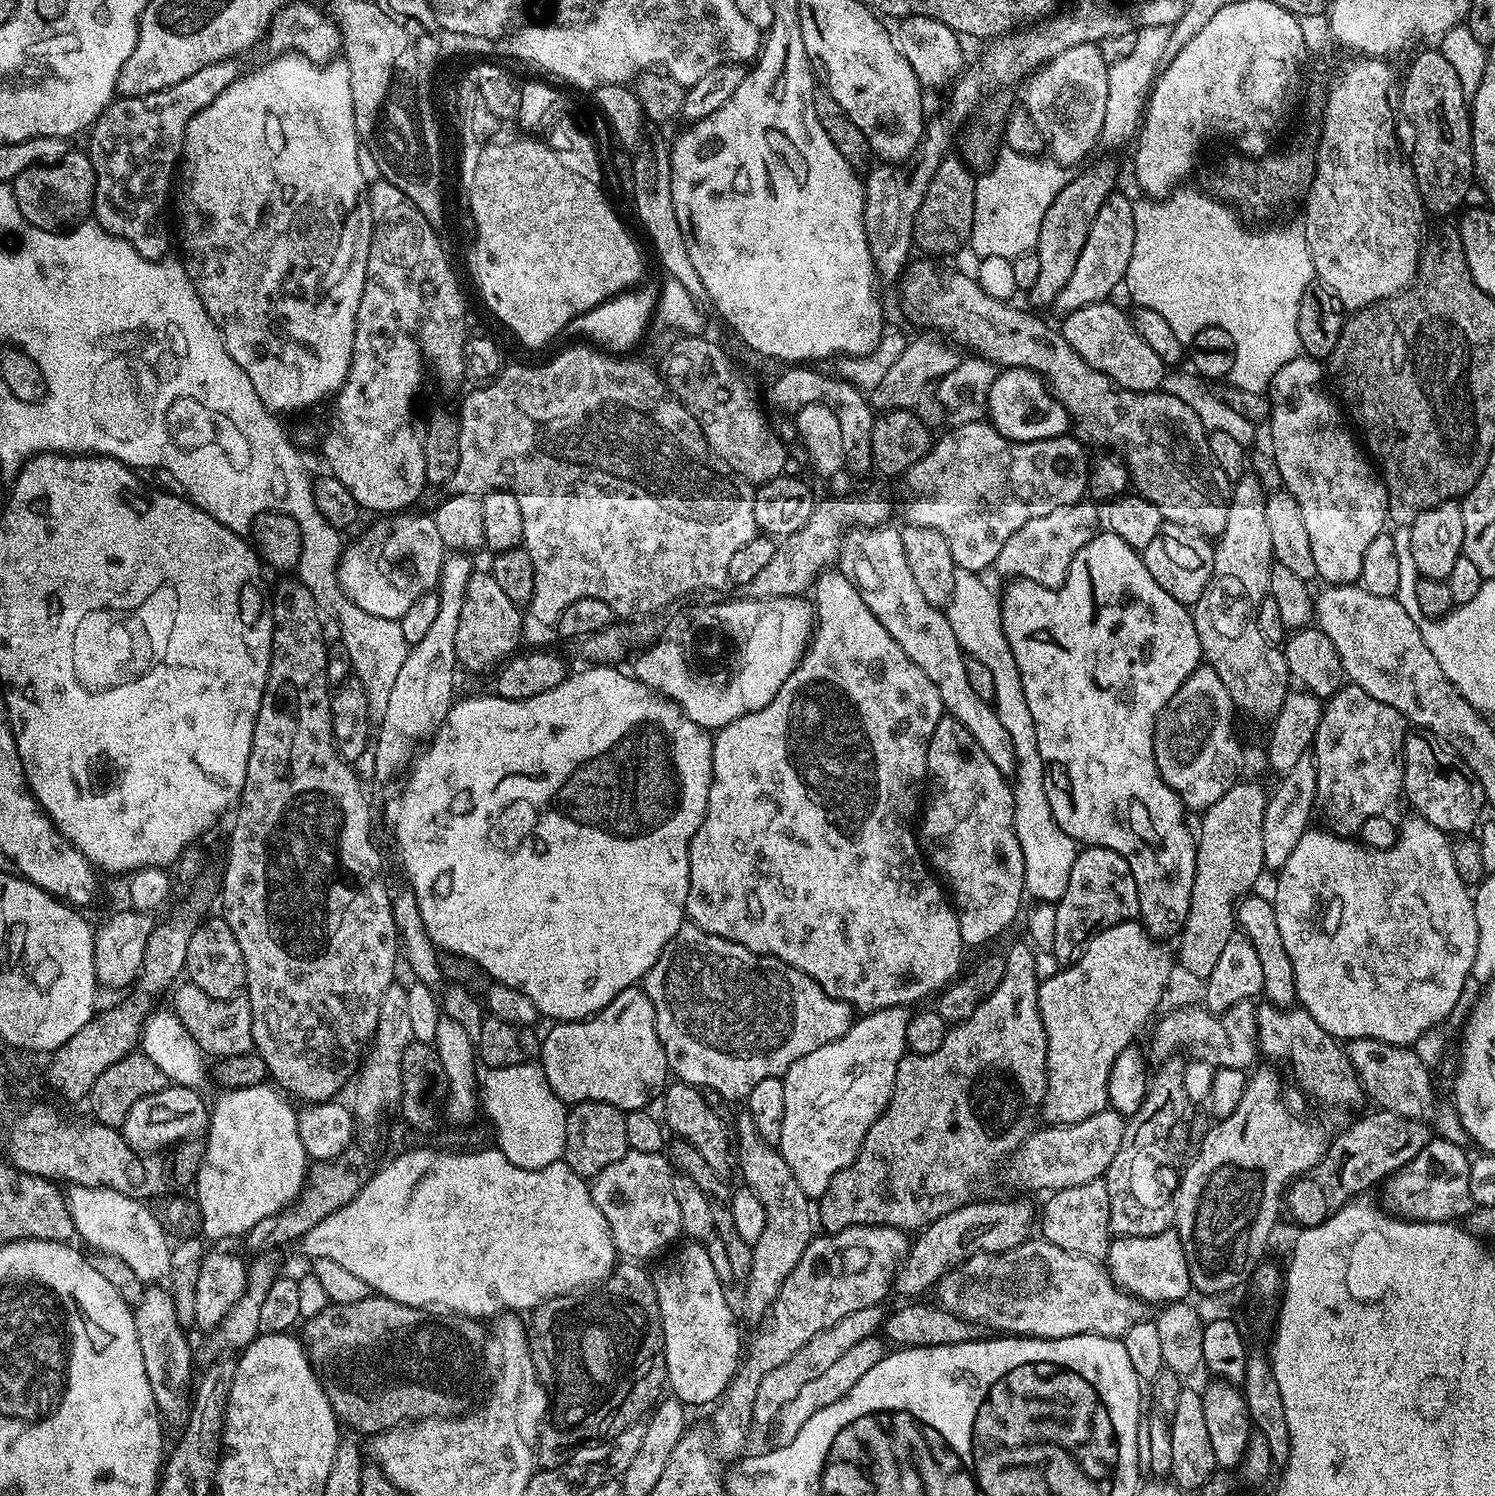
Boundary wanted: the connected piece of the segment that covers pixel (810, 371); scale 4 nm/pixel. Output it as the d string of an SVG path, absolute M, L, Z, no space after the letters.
M808 364L789 365L780 373L768 390L771 404L788 414L794 414L802 405L822 403L833 411L842 431L842 448L845 465L851 470L864 470L871 467L872 451L870 434L876 414L865 393L851 380L844 377L824 374Z

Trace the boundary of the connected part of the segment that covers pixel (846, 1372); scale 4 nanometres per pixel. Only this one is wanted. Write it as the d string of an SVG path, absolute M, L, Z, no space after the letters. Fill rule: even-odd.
M876 1334L870 1338L862 1338L862 1342L850 1346L850 1350L846 1350L846 1354L842 1354L842 1358L837 1358L823 1374L818 1374L818 1378L806 1382L806 1386L802 1386L801 1392L793 1400L786 1402L786 1406L782 1406L782 1410L774 1422L775 1443L781 1445L794 1442L794 1438L798 1438L798 1434L804 1430L806 1424L810 1422L810 1418L819 1416L822 1410L826 1410L826 1406L838 1402L838 1398L846 1395L858 1383L858 1378L862 1378L862 1374L866 1374L866 1370L870 1370L870 1366L878 1366L878 1362L882 1362L882 1358L887 1356L889 1351L889 1345Z

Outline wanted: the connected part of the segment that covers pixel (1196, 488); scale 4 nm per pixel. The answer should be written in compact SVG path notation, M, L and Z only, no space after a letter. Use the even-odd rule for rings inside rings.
M913 259L898 280L900 304L914 323L921 324L924 327L921 329L951 338L961 349L969 348L969 353L983 356L997 366L1028 368L1031 372L1037 372L1067 410L1076 439L1088 446L1097 444L1100 450L1111 450L1123 460L1131 487L1153 503L1168 524L1178 524L1185 530L1195 530L1208 538L1219 537L1226 526L1233 481L1228 480L1226 474L1222 474L1218 462L1214 462L1214 454L1210 454L1208 445L1208 432L1202 426L1198 414L1194 414L1186 402L1178 402L1178 398L1163 390L1135 392L1118 386L1106 374L1087 364L1074 350L1074 346L1066 342L1063 331L1056 329L1055 332L1046 321L1031 316L1036 315L1031 311L1028 313L1020 308L1011 308L1013 305L1009 301L990 297L983 292L975 275L951 272L948 268L931 264L928 261L931 259L920 259L924 260Z

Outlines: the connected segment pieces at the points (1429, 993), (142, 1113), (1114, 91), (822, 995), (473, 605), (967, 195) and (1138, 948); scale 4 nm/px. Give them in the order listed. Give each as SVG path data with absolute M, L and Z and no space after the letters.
M1409 815L1405 824L1401 823L1396 837L1400 842L1400 852L1388 850L1388 856L1372 856L1372 872L1344 872L1348 880L1344 884L1328 884L1328 852L1296 852L1286 858L1283 868L1279 869L1276 880L1274 907L1278 918L1278 930L1282 934L1282 943L1286 945L1286 954L1294 966L1294 982L1299 1007L1309 1012L1330 1035L1341 1042L1370 1038L1387 1044L1412 1046L1416 1040L1432 1028L1441 1027L1447 1021L1462 994L1466 978L1472 975L1474 958L1478 954L1478 918L1476 901L1470 886L1458 878L1452 853L1453 841L1438 826L1426 822L1421 816Z
M169 1083L167 1088L158 1090L158 1094L146 1094L130 1106L122 1125L124 1140L135 1152L141 1154L160 1154L173 1146L199 1137L208 1127L209 1105L204 1105L201 1093L195 1088Z
M1146 26L1136 32L1134 51L1108 66L1108 89L1106 90L1106 118L1102 118L1100 139L1103 146L1116 148L1135 137L1144 115L1144 105L1152 93L1153 83L1162 67L1162 54L1168 41L1166 26Z
M691 922L683 924L678 934L666 942L642 987L654 1006L658 1038L666 1050L669 1073L679 1083L717 1092L728 1100L743 1101L762 1078L783 1077L794 1061L814 1054L826 1042L842 1038L854 1023L851 1006L831 996L836 994L819 984L815 976L807 976L777 956L757 956L746 946L710 934Z
M473 571L466 598L462 602L458 634L454 637L457 665L461 669L469 668L472 672L484 672L487 668L495 669L501 662L509 659L521 647L520 627L524 620L520 617L520 612L521 609L510 602L510 598L506 598L506 593L502 591L502 586L498 586L491 571Z
M949 154L945 156L943 162L938 166L938 170L934 170L934 174L930 178L930 186L926 186L926 194L922 198L922 206L918 210L918 218L916 219L916 235L914 237L914 244L917 249L921 248L921 253L932 254L934 252L938 256L944 256L947 252L956 252L960 247L967 245L972 238L972 227L974 226L974 190L976 189L976 176L973 169L959 155Z
M1127 920L1118 926L1110 926L1110 930L1102 930L1102 934L1088 943L1073 964L1061 967L1054 978L1041 980L1038 1010L1046 1030L1046 1094L1042 1116L1049 1125L1082 1122L1109 1107L1108 1079L1114 1058L1118 1058L1122 1050L1133 1047L1135 1040L1132 1039L1144 1027L1149 1027L1150 1021L1157 1015L1156 1007L1168 988L1174 956L1164 947L1161 941L1144 929L1143 924Z

